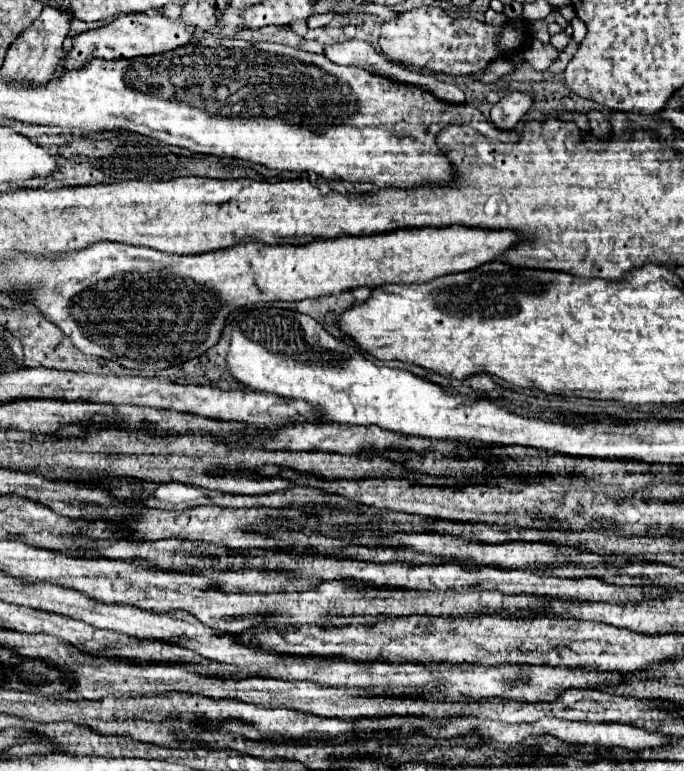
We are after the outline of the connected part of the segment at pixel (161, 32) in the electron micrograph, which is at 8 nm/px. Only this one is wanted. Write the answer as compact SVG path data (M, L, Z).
M119 14L113 22L107 26L87 30L73 38L73 48L69 50L69 56L65 60L65 68L81 68L91 58L105 58L105 60L121 60L121 58L135 58L135 56L151 56L167 50L175 50L183 44L189 44L193 40L193 30L189 30L181 18L167 18L161 14Z

